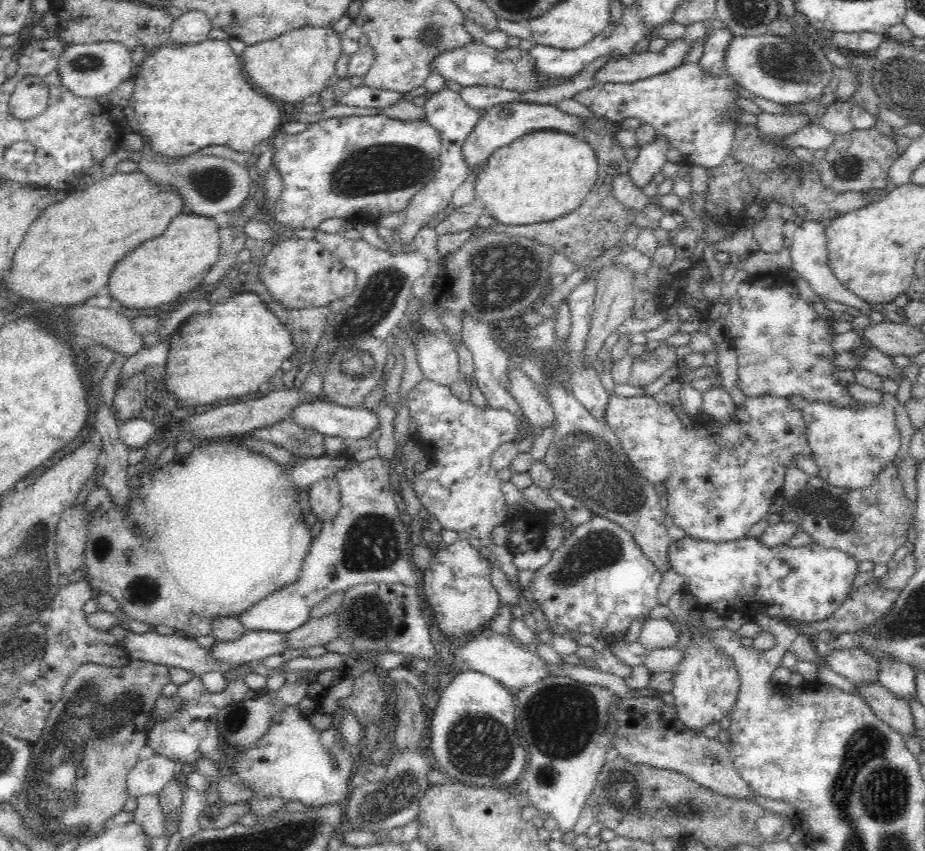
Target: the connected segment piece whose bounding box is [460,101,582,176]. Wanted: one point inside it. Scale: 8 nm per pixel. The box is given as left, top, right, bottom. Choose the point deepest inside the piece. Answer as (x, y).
(501, 124)

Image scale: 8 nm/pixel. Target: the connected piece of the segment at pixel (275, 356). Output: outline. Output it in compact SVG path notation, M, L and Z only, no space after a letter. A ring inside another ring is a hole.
M241 292L228 298L224 304L212 306L208 312L190 316L177 328L170 341L164 382L167 391L174 394L183 407L216 404L232 396L252 394L264 382L273 383L274 380L264 378L272 378L276 370L280 370L280 364L290 360L295 353L296 346L290 332L266 307L262 298L255 292Z

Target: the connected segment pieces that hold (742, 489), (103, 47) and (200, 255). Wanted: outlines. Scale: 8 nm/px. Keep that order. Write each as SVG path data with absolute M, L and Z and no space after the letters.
M611 394L606 410L604 410L604 422L612 430L612 433L618 438L621 447L630 459L630 462L639 470L644 479L649 480L652 484L657 482L666 482L668 492L668 505L666 510L672 516L675 525L686 533L686 537L700 539L708 542L730 542L750 536L752 526L761 518L765 518L777 505L778 499L781 497L782 484L785 480L786 466L792 465L792 456L794 454L810 455L810 447L806 435L806 428L803 422L802 413L798 409L792 409L786 397L778 397L775 395L763 394L757 397L746 397L742 406L736 407L731 414L730 422L706 422L703 424L694 424L692 428L684 428L680 418L676 416L672 405L668 403L658 404L652 396L634 396L620 397Z
M112 41L67 44L56 58L56 73L60 75L62 85L74 96L104 101L122 82L134 77L131 53L124 45Z
M182 212L167 226L168 230L126 254L112 270L108 290L112 298L129 309L154 309L171 304L181 295L201 285L216 264L221 247L220 228L214 217Z

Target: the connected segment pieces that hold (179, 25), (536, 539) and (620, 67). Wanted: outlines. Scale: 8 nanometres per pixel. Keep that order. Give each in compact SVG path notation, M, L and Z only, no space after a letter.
M190 10L183 12L172 21L169 34L173 44L196 44L208 39L213 28L211 20L205 12Z
M544 510L534 512L517 511L506 518L503 526L506 530L504 547L511 554L524 554L530 550L540 548L544 544L544 532L551 525Z
M676 39L659 52L644 51L630 56L612 58L594 73L595 83L631 83L655 77L681 65L690 43Z

